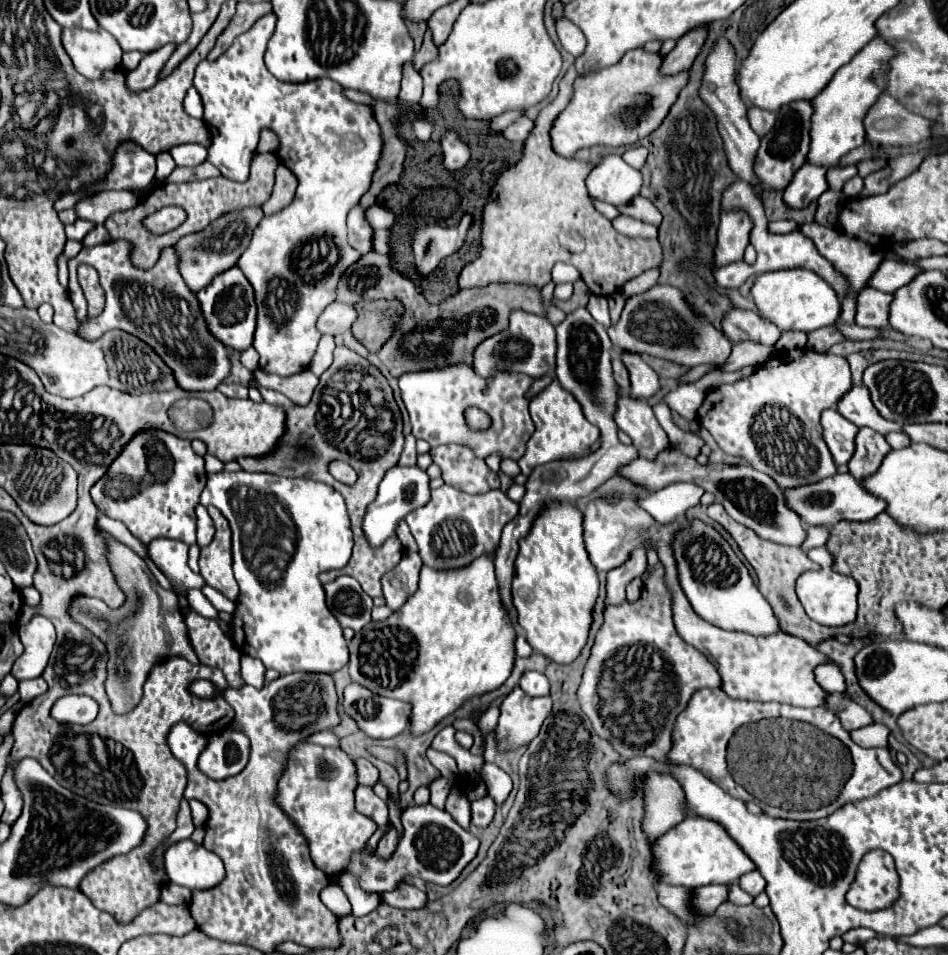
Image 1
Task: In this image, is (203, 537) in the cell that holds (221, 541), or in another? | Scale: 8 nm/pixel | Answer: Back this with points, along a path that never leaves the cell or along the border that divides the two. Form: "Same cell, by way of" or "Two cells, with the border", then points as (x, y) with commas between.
Two cells, with the border (201, 547), (208, 546), (212, 542), (216, 532), (216, 528), (214, 528), (213, 524), (213, 519), (209, 516), (206, 507)

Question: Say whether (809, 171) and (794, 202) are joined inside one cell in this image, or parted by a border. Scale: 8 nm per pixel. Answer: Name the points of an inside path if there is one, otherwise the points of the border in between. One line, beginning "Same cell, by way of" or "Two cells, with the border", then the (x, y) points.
Same cell, by way of (800, 181)

